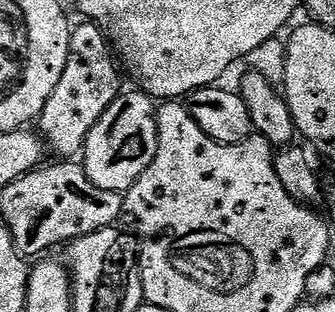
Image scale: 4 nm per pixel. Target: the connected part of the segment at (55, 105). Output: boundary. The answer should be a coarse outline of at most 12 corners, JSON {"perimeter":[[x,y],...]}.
{"perimeter":[[97,25],[72,31],[38,133],[64,159],[122,92]]}

